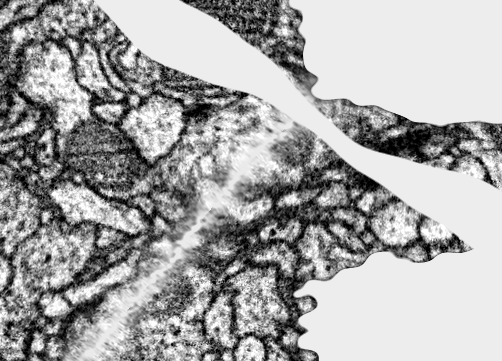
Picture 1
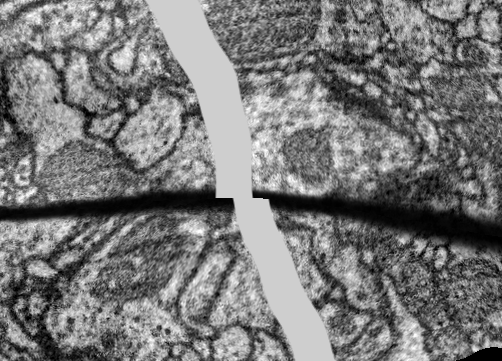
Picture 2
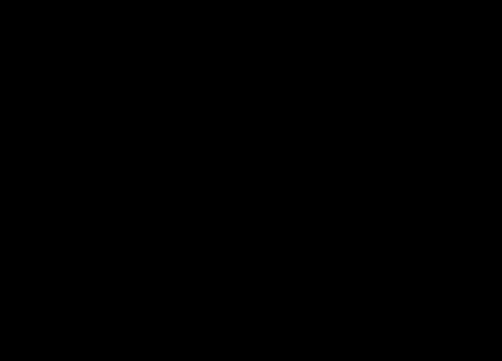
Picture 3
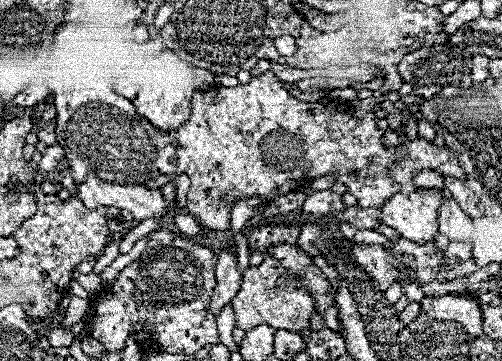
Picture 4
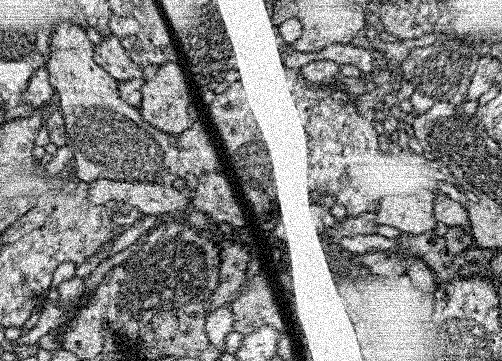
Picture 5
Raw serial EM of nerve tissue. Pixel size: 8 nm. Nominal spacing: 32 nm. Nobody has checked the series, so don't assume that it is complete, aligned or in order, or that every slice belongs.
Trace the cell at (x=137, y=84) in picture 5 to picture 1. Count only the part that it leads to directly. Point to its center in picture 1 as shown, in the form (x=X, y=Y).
(x=111, y=112)

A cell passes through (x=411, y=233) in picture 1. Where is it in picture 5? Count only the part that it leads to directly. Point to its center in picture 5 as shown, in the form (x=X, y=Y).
(x=409, y=211)

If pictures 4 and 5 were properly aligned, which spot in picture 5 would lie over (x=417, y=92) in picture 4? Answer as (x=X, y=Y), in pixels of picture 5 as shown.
(x=413, y=101)

